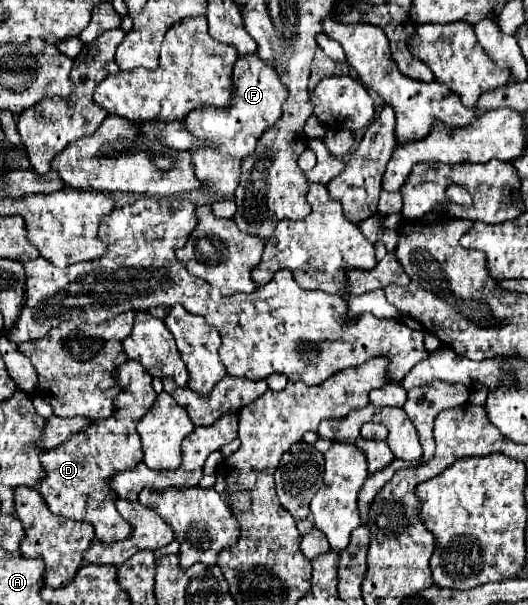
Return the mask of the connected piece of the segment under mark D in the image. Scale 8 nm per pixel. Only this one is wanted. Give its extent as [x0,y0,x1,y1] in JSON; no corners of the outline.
[39,360,157,542]

